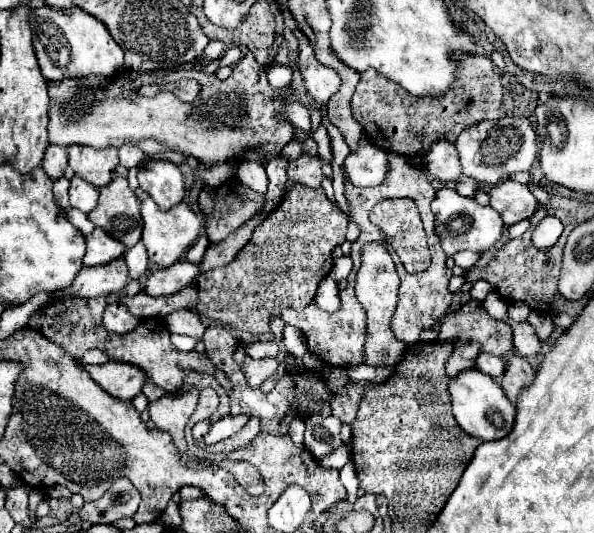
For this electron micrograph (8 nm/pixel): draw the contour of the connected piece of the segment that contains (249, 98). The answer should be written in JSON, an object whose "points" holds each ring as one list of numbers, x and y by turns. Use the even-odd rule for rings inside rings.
{"points":[[247,52,233,66,233,74,227,80,219,80,215,74,193,72,193,78,203,82,203,94,191,104,177,100,173,94,169,96,169,92,161,92,155,98,105,98,79,122,61,124,59,128,49,130,49,142,61,146,83,144,93,148,121,148,123,144,133,144,147,156,179,150,195,156,209,168,231,160,249,162,253,152,253,160,267,166,271,158,280,155,295,132,295,126,289,120,283,120,281,112,287,104,299,102,301,98,299,90,293,86,273,88,269,84,267,70,277,64,279,62,273,60,269,66,259,66,253,54]]}

